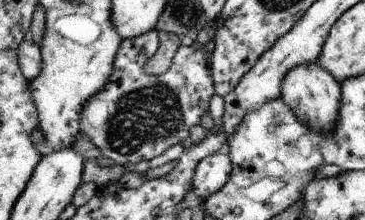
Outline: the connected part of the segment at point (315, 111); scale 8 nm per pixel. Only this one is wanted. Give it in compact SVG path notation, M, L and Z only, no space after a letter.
M317 61L304 63L302 67L296 67L283 83L281 98L288 107L292 108L299 119L316 131L330 135L336 131L337 122L343 105L342 84Z

